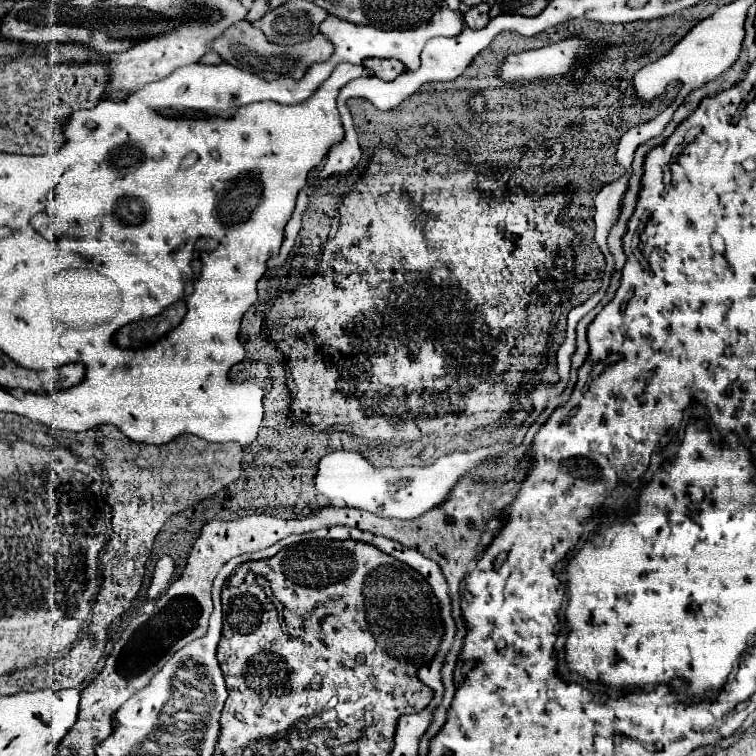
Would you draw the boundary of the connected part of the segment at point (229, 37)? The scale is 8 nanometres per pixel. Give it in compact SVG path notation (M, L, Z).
M239 21L235 23L233 27L227 29L227 33L223 33L223 37L219 37L211 49L215 49L223 61L239 67L239 69L247 69L263 79L277 79L277 77L283 77L283 75L289 75L289 77L303 77L303 73L307 71L307 67L311 63L317 63L317 61L325 61L331 53L333 53L333 45L329 45L329 41L319 33L315 37L311 37L309 41L305 43L299 43L299 45L293 45L293 47L279 47L279 45L273 45L269 43L263 33L259 33L259 29L255 29L251 23L247 21Z

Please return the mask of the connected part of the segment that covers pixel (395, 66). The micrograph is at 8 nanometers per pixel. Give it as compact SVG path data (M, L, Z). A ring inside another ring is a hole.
M365 59L363 67L371 75L377 75L381 79L395 79L397 75L401 75L405 71L403 63L395 61L395 59Z

